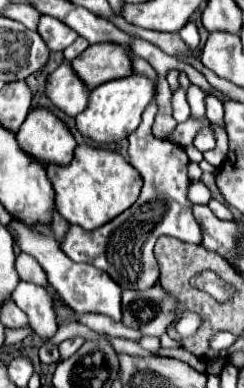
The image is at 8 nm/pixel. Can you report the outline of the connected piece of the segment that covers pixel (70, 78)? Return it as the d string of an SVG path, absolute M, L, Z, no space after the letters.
M63 60L61 66L47 78L47 96L67 116L77 116L87 106L89 88L81 78L77 78L71 64Z

